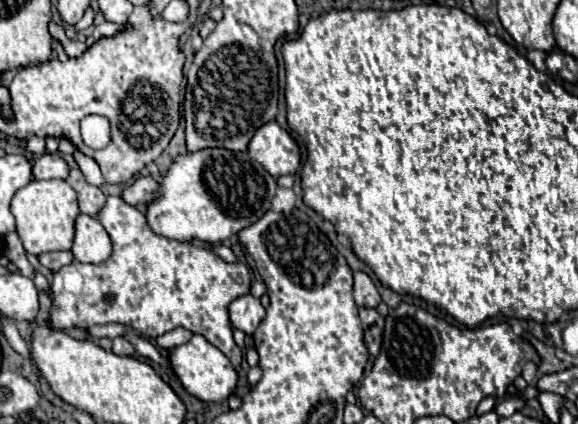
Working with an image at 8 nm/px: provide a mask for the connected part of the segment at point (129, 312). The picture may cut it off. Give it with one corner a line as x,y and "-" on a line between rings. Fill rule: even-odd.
108,196
104,208
98,212
98,222
112,234
112,254
102,264
82,264
72,262
68,266
62,266
54,280
52,280
52,292
54,292
54,306
52,306
52,324
56,328
90,328
96,324
110,324
120,320
130,320
134,324
134,330
140,328
140,318
146,314
146,338
156,338
168,330
174,330
178,326
202,334
210,344
214,344
220,352
228,356
236,372
240,372
242,362
242,350
236,346
232,338
232,324
228,318
228,306
238,296
250,294
250,272
246,266
240,264
226,264
218,254
214,254
208,248
194,246
190,242
178,242
164,236
156,236
150,232
146,218
142,212
138,212
134,206
126,204
120,196

